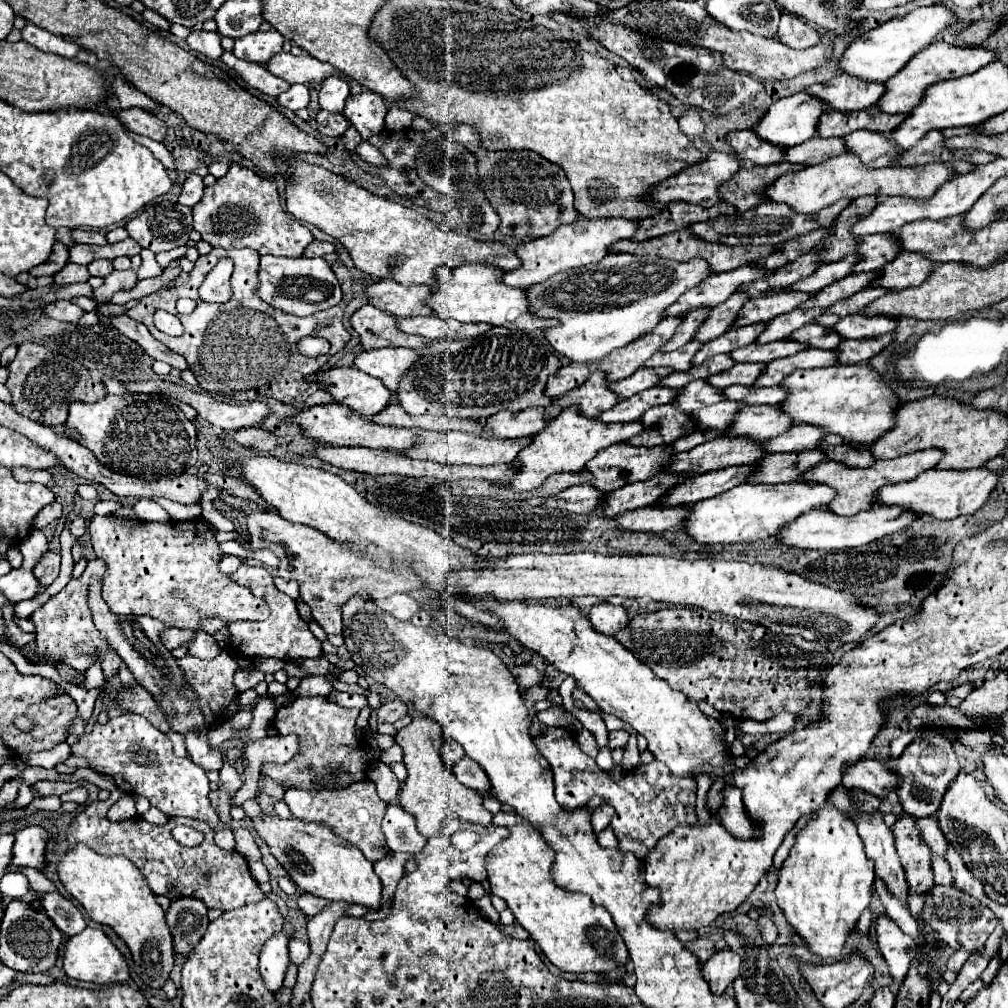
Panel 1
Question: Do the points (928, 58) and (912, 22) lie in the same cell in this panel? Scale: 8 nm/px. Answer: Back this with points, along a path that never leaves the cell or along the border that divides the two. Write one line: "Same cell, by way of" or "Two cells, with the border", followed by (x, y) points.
Two cells, with the border (902, 67), (906, 65), (906, 62), (909, 62), (909, 59), (914, 54), (926, 49), (926, 46), (931, 45), (936, 40)

